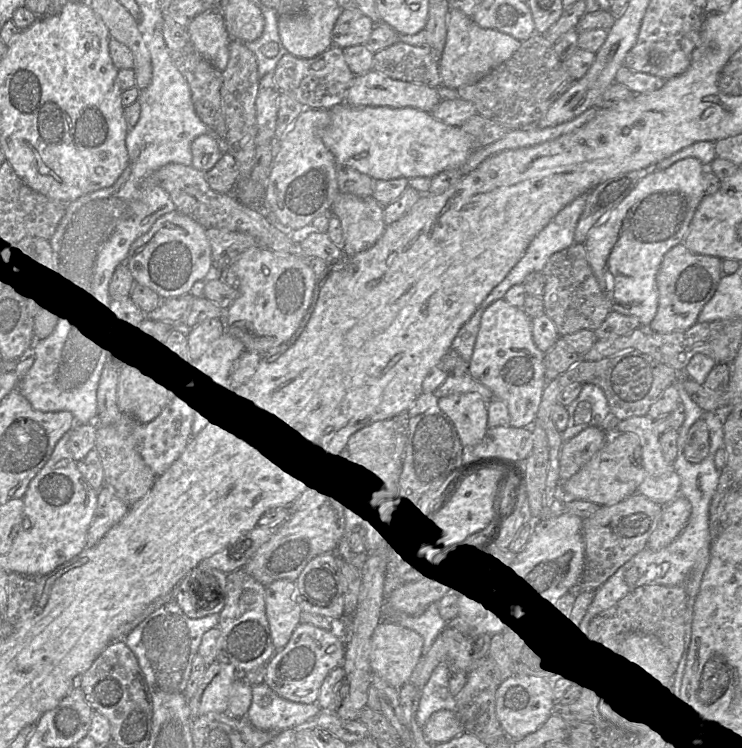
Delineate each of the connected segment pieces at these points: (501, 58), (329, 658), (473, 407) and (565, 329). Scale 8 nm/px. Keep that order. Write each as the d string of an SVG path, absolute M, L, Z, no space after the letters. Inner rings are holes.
M451 7L447 20L447 40L440 56L442 84L458 89L472 84L505 62L520 48L522 42L495 29L485 29L461 10Z
M300 622L288 643L283 648L275 650L271 659L266 663L264 683L287 700L306 704L317 703L322 682L332 669L342 665L345 651L346 645L343 639L334 635L330 630ZM330 645L336 647L333 653L327 653Z
M478 393L452 394L438 399L439 408L453 422L465 449L474 447L486 434L487 403Z
M574 243L568 248L554 253L547 261L542 295L544 313L552 320L559 337L582 329L596 330L611 311L610 302L587 261L584 244Z

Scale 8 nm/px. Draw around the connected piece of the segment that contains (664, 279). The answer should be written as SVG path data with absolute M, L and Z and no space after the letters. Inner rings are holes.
M683 243L672 247L664 255L656 275L658 308L649 330L654 333L672 333L683 332L693 326L701 309L716 292L722 275L720 258L693 253Z

